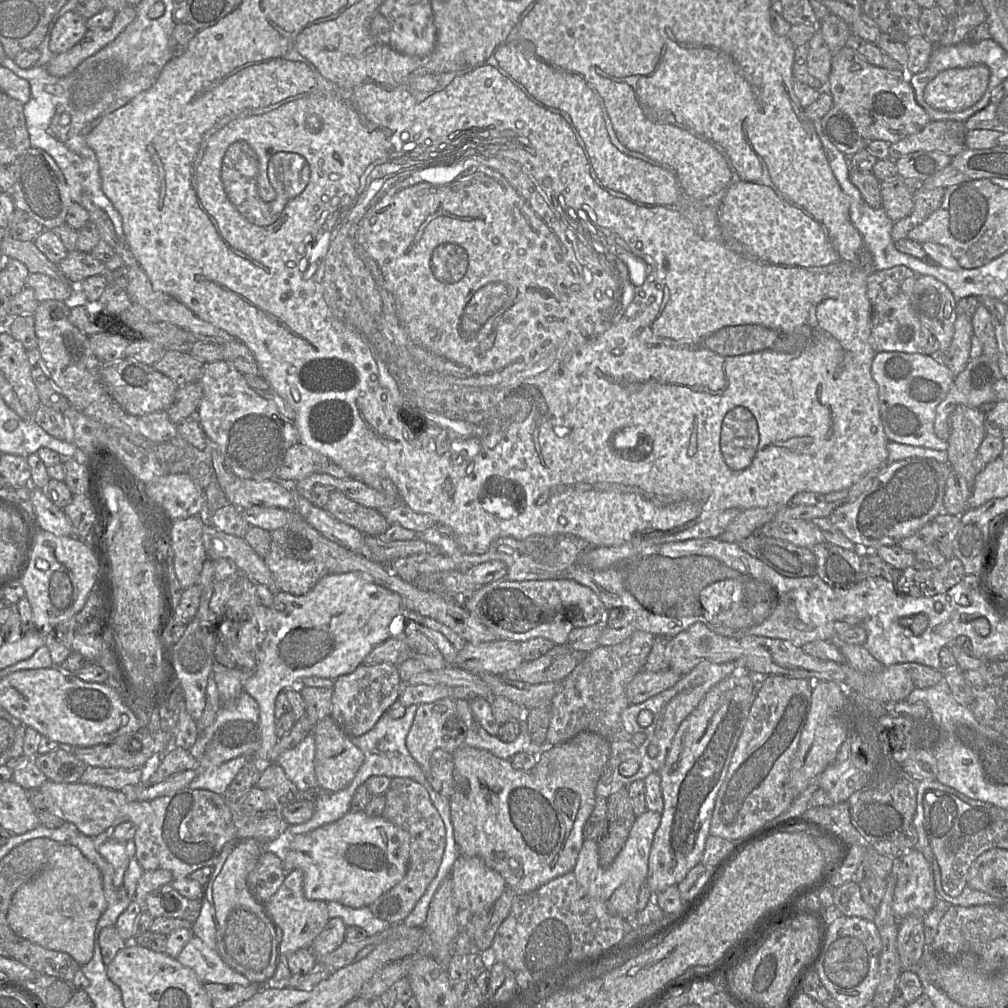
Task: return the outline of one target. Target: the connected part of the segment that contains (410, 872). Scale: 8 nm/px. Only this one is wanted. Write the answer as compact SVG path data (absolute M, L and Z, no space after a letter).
M392 778L385 792L382 817L406 831L410 836L410 855L403 879L368 905L377 918L390 924L404 922L436 876L446 846L445 825L433 805L427 789L411 778Z

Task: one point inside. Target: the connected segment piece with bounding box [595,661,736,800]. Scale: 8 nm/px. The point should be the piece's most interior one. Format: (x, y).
(670, 708)

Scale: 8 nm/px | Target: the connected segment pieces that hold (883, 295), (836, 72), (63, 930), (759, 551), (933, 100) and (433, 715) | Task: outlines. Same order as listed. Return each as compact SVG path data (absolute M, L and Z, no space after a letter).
M904 265L876 270L867 281L867 296L872 307L870 344L876 353L903 352L932 355L939 350L933 332L915 314L911 299L918 275Z
M846 46L833 53L828 84L823 90L830 92L833 107L851 118L857 132L866 141L882 140L891 144L919 132L932 121L929 114L916 101L906 69L889 70L874 66L858 52Z
M61 843L42 871L14 893L7 922L18 936L46 949L67 953L83 966L93 956L95 928L106 907L97 866L77 847Z
M752 534L738 545L785 577L801 578L815 576L817 573L816 557L809 548L762 534Z
M984 64L947 69L926 85L923 97L934 109L946 112L963 111L982 98L989 78L990 70Z
M444 698L432 703L418 705L412 727L406 737L406 746L427 775L430 768L431 754L436 749L442 749L452 754L456 749L464 745L466 736L467 727L457 710L456 700Z

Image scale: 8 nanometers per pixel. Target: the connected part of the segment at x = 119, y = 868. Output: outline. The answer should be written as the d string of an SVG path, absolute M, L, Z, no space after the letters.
M110 829L94 837L99 854L113 867L113 885L115 888L123 885L123 876L129 860L135 855L133 839L120 842L109 837Z

